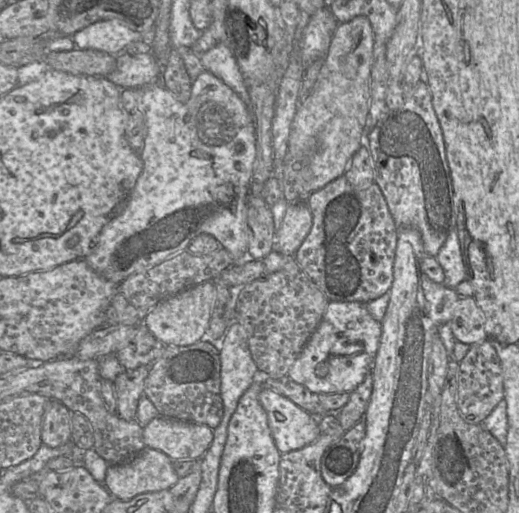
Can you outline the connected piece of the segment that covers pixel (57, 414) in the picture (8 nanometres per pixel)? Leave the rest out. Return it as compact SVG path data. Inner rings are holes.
M57 400L46 403L42 422L42 443L52 447L60 447L71 440L71 411Z

